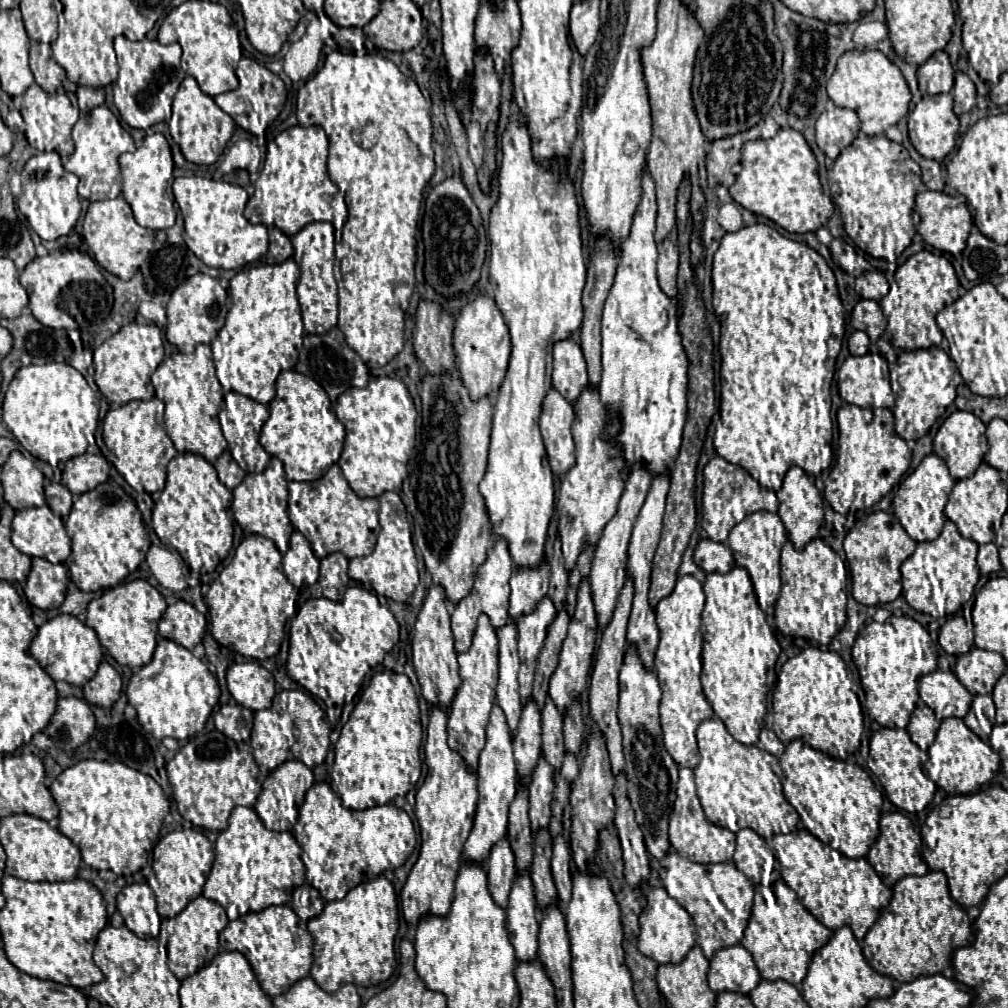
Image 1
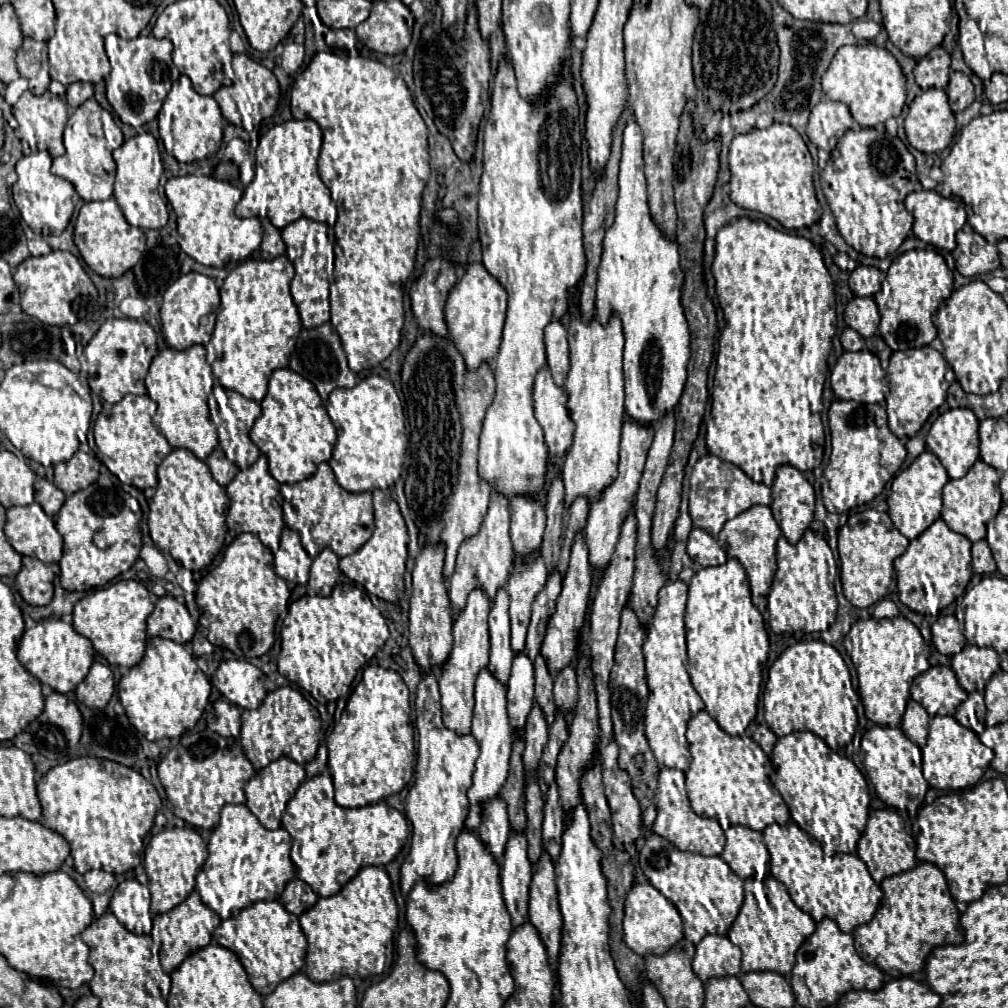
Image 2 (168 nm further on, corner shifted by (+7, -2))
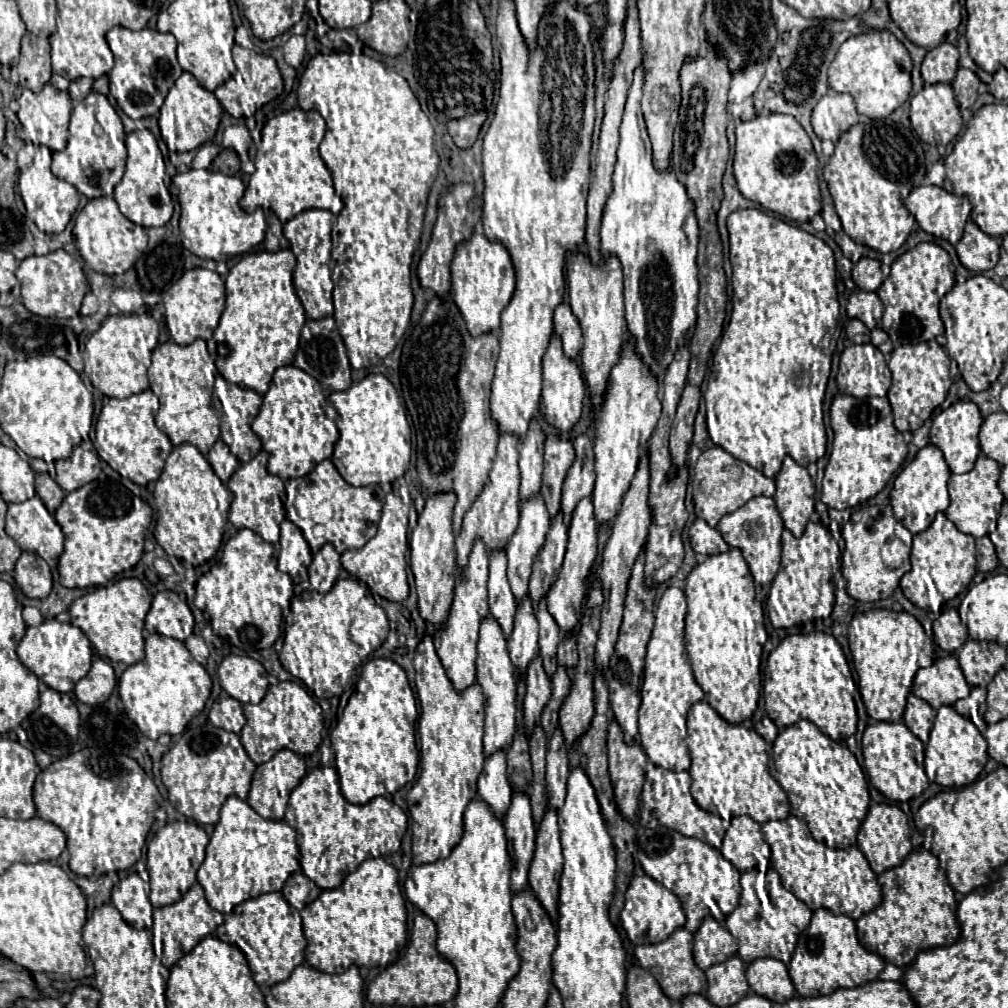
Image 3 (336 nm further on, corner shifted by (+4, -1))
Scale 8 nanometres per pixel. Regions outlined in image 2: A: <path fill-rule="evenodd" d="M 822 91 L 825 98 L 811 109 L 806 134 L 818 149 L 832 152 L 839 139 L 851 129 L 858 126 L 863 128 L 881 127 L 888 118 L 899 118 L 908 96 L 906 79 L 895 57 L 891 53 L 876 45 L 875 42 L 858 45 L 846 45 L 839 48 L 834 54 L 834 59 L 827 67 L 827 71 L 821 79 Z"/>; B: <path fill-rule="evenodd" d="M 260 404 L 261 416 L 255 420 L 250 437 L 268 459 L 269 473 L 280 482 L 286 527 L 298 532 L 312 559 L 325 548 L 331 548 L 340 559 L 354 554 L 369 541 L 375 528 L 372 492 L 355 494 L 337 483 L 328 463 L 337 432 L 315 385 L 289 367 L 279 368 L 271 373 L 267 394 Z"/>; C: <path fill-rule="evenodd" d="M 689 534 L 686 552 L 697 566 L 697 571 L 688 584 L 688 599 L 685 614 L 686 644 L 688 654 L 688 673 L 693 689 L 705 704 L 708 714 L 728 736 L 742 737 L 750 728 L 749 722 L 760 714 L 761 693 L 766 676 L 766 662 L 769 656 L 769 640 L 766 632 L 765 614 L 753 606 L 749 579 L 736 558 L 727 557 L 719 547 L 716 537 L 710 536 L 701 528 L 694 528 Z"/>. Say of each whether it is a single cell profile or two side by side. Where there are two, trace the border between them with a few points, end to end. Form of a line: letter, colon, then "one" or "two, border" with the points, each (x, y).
A: two, border (825, 98), (842, 101), (856, 124)
B: two, border (327, 463), (323, 461), (309, 477), (301, 481), (280, 485)
C: two, border (728, 557), (719, 565), (700, 566), (697, 568)

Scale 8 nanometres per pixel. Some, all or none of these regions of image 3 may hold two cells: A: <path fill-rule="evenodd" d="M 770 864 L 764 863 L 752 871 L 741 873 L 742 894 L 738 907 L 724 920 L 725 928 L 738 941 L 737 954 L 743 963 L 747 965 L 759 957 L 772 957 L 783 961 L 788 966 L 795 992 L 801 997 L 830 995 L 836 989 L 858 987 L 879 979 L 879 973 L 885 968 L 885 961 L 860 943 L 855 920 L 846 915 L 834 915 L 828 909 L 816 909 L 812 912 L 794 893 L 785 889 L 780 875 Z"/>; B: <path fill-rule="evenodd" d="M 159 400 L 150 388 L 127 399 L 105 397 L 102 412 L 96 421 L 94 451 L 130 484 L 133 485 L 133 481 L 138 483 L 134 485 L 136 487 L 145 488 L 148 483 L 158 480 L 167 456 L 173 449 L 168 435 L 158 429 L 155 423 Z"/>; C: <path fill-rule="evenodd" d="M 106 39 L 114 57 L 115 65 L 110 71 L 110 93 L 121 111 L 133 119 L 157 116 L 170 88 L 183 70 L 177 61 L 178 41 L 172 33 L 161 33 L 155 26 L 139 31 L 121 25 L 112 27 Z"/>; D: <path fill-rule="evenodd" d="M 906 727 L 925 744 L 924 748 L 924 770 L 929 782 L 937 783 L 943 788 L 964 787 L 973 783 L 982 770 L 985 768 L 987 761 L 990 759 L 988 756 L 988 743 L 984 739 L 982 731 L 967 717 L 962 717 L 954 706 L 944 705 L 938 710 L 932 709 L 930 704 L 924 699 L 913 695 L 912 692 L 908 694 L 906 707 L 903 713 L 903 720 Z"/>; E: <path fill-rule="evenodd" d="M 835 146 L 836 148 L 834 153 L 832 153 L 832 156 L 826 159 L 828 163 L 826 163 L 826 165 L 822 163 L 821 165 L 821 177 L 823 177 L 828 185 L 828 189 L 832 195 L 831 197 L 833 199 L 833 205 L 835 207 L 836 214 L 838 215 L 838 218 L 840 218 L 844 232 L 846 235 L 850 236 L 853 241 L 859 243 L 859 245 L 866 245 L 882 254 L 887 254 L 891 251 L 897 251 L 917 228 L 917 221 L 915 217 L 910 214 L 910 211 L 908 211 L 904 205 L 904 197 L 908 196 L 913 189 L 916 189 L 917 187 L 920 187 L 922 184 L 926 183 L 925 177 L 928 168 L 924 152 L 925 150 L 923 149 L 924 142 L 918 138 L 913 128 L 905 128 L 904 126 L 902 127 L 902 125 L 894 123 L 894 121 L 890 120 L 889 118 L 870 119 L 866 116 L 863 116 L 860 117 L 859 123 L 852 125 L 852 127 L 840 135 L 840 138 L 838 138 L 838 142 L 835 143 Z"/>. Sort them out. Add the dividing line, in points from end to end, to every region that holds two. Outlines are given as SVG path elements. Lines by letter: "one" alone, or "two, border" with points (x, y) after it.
A: two, border (813, 912), (809, 922), (797, 936), (788, 964)
B: one
C: one
D: two, border (937, 710), (929, 730), (928, 740), (924, 743)
E: one

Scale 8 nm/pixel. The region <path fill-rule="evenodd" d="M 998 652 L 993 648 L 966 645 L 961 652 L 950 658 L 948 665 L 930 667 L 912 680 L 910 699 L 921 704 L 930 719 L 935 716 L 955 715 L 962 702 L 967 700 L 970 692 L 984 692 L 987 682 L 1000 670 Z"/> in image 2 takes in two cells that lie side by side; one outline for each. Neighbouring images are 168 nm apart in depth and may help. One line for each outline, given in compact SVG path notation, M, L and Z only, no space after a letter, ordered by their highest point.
M967 644L950 658L949 665L964 692L983 693L987 682L1000 670L999 657L993 648Z
M937 665L912 680L910 699L921 704L930 719L935 716L955 715L967 692L959 687L950 665Z

